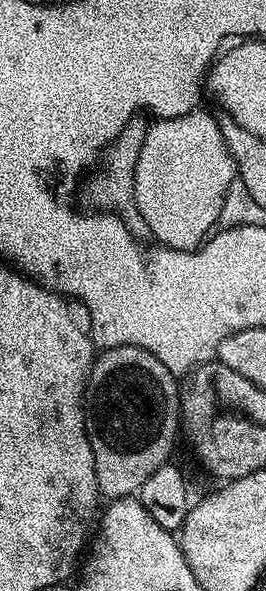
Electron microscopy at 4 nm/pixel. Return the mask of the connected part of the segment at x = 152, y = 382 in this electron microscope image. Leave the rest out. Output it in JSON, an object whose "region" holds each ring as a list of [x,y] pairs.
{"region":[[[116,346],[99,351],[86,379],[86,433],[92,446],[92,458],[96,466],[98,491],[107,501],[133,497],[148,482],[155,470],[160,470],[171,459],[174,439],[180,432],[180,384],[175,373],[160,362],[148,350],[136,346]]]}

